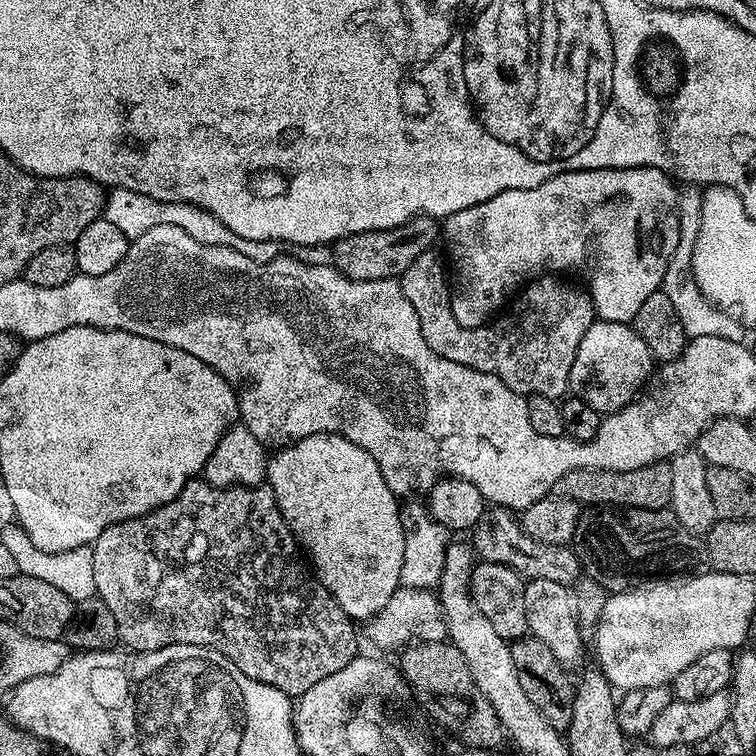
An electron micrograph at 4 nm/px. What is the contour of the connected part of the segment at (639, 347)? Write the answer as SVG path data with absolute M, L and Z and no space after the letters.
M597 319L578 342L574 366L570 366L569 389L581 396L594 410L602 414L617 412L622 406L636 399L654 371L654 361L646 342L631 324L619 324Z

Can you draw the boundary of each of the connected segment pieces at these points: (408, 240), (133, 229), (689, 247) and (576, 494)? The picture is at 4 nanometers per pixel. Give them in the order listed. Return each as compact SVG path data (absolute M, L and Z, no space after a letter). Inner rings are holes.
M415 216L406 222L402 222L393 228L386 230L370 230L362 234L350 234L343 236L336 241L332 248L332 264L343 276L348 276L351 280L395 280L402 273L414 266L414 258L418 258L422 253L429 251L433 247L432 243L437 243L441 235L442 228L435 216Z
M113 188L107 193L102 216L103 219L110 221L114 226L118 226L118 230L122 230L122 234L126 234L129 241L136 240L142 234L146 234L146 230L150 230L150 226L169 224L186 230L186 234L190 234L190 238L198 238L198 242L203 244L225 244L228 248L246 254L252 260L261 262L272 260L278 254L275 243L238 238L238 234L226 230L226 226L222 226L222 222L218 222L218 218L214 218L206 210L195 208L192 204L158 202L154 198L146 198L146 194L138 194L125 188Z
M684 186L679 189L678 218L680 219L680 229L678 230L678 246L674 246L670 266L666 266L662 290L666 294L666 298L670 298L674 311L678 314L678 322L682 322L685 337L706 338L713 336L714 338L743 341L745 339L745 325L735 315L729 314L725 309L717 308L715 304L710 303L702 294L702 290L692 273L692 255L694 254L694 242L698 238L703 201L704 192L699 187Z
M661 462L642 466L636 470L606 470L605 468L583 468L570 470L554 482L551 495L556 498L574 500L581 506L611 506L621 510L641 508L642 510L667 509L672 503L670 490L674 487L674 478L670 475L670 463Z

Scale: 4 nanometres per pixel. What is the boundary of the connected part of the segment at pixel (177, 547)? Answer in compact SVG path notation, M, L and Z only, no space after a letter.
M202 478L189 479L185 488L170 502L166 502L166 506L147 512L144 516L106 526L106 530L102 530L95 544L91 545L91 550L94 558L96 595L102 602L106 602L106 606L110 606L110 614L114 614L114 622L118 626L119 643L125 649L133 652L153 652L175 644L206 646L230 658L230 662L234 662L234 666L238 666L238 670L242 670L246 678L254 678L254 682L274 686L293 698L300 697L304 691L310 689L310 686L322 682L322 678L330 678L330 674L338 674L338 670L342 670L342 666L346 666L346 662L350 662L353 656L357 655L356 632L352 629L355 628L353 621L349 620L342 606L338 606L336 599L324 589L323 584L316 579L309 565L302 559L296 537L282 518L272 489L267 486L219 488L210 486Z

